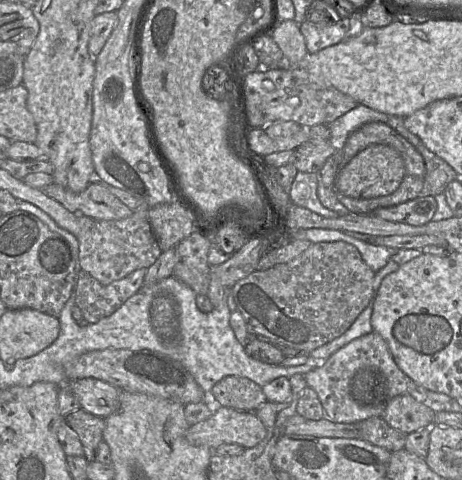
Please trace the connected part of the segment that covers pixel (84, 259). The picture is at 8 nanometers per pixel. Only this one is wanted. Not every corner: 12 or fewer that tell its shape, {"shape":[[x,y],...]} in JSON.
{"shape":[[136,209],[95,220],[77,240],[81,270],[104,285],[162,253]]}

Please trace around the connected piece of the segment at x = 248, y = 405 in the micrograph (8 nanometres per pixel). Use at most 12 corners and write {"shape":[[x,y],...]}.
{"shape":[[227,376],[212,388],[227,408],[256,411],[267,399],[246,377]]}

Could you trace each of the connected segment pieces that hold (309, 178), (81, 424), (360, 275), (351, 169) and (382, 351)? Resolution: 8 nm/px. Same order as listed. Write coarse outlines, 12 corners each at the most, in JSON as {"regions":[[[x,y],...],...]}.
{"regions":[[[298,171],[288,190],[292,204],[323,217],[338,213],[318,199],[317,173]],[[82,408],[64,417],[88,462],[96,461],[105,419]],[[344,241],[232,287],[250,334],[309,354],[374,298]],[[370,145],[335,177],[352,198],[393,193],[405,164],[387,145]],[[372,331],[305,374],[325,418],[360,423],[417,394]]]}

